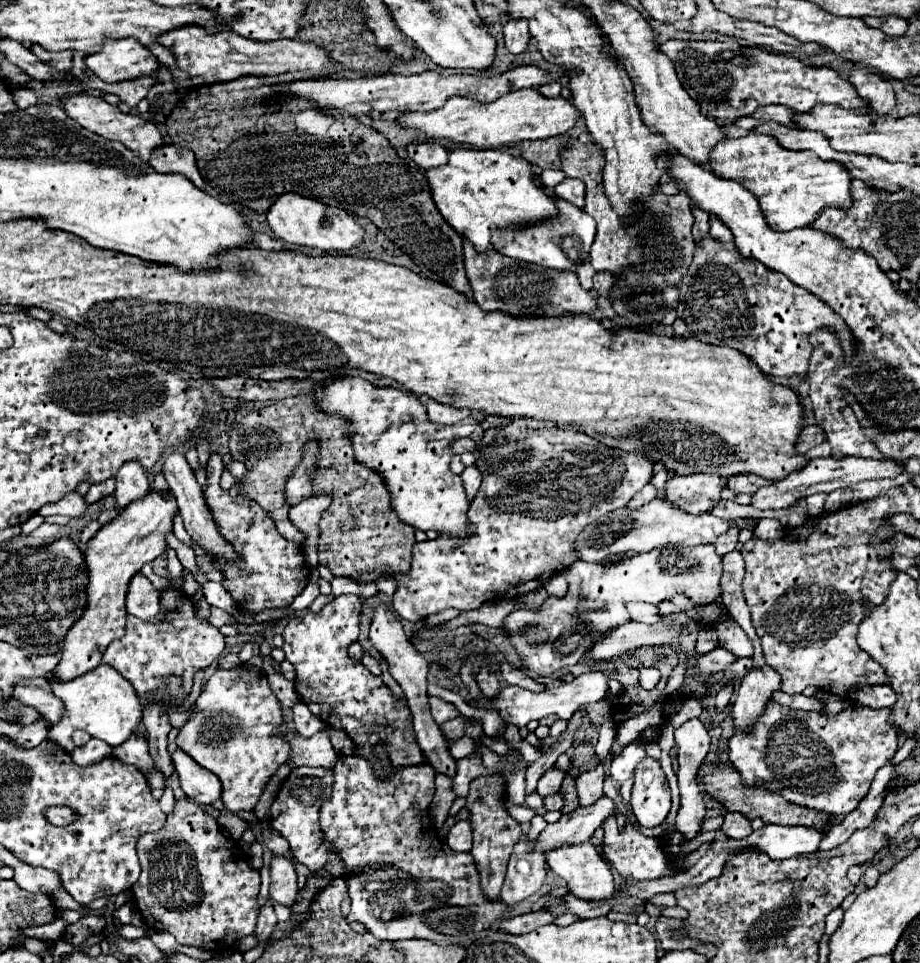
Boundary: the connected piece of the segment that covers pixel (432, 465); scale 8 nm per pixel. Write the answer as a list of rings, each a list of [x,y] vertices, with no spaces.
[[[361,377],[335,381],[315,397],[323,411],[351,421],[355,459],[377,469],[387,479],[391,503],[401,521],[421,531],[433,529],[439,535],[453,535],[461,543],[469,539],[469,501],[461,477],[449,469],[453,455],[449,451],[449,439],[469,437],[477,425],[473,417],[449,427],[437,427],[425,419],[425,407],[419,397],[403,389],[375,387]]]

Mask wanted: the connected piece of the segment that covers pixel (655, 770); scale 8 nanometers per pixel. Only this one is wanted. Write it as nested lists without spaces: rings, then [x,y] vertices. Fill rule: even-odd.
[[[645,757],[633,773],[631,809],[637,823],[643,827],[657,827],[665,821],[671,809],[671,793],[667,777],[657,759]]]

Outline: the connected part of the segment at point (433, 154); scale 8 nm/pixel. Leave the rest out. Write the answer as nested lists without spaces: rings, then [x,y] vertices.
[[[427,141],[421,145],[409,145],[407,153],[421,169],[431,169],[447,163],[447,149],[433,141]]]

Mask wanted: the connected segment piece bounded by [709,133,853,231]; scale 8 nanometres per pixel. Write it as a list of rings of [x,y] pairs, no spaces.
[[[749,133],[747,137],[741,137],[741,139],[725,139],[725,141],[717,143],[711,149],[709,157],[711,157],[709,159],[709,169],[715,171],[715,175],[739,181],[743,187],[747,187],[759,199],[761,209],[763,209],[763,213],[767,217],[767,223],[775,231],[791,231],[791,229],[797,229],[797,227],[807,227],[827,207],[849,209],[853,205],[853,199],[851,199],[851,175],[841,163],[823,161],[813,151],[789,151],[789,149],[781,147],[777,143],[777,139],[767,137],[767,135]]]

